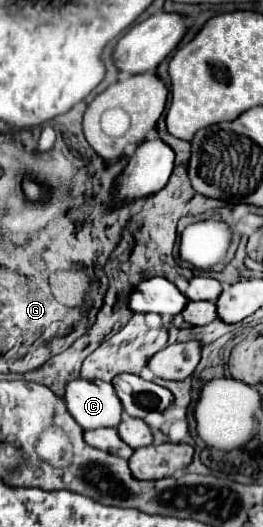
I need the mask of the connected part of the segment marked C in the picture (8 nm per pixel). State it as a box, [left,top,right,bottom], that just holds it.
[64,379,122,431]

